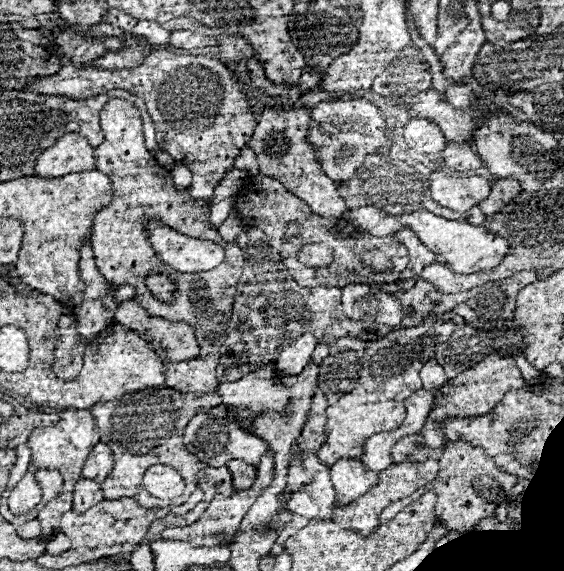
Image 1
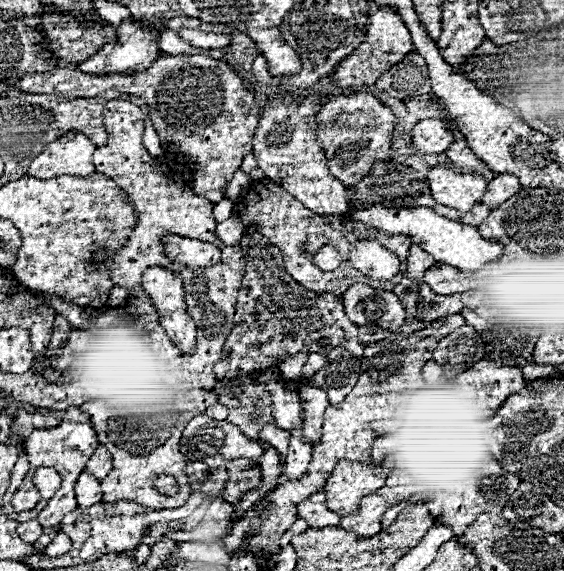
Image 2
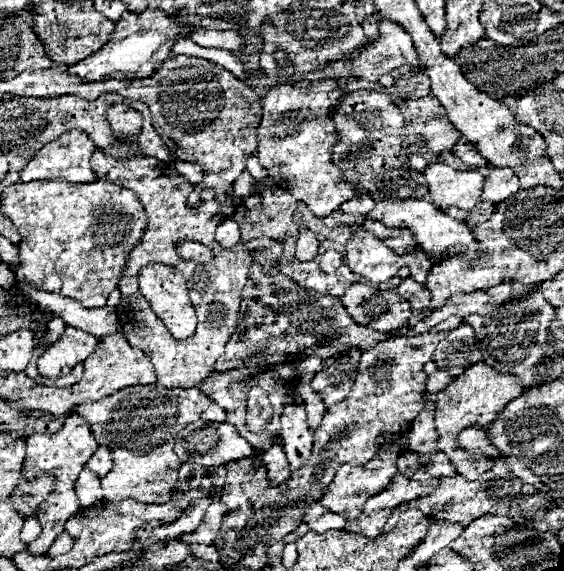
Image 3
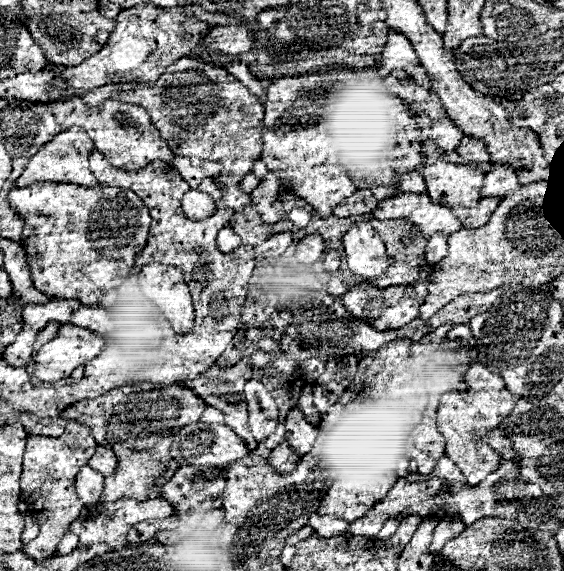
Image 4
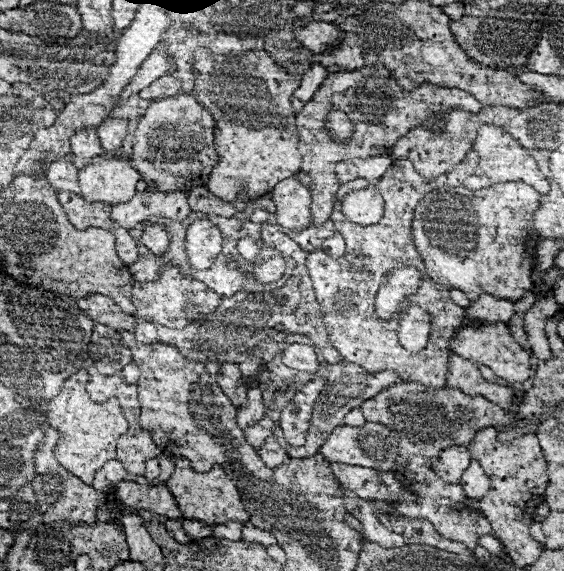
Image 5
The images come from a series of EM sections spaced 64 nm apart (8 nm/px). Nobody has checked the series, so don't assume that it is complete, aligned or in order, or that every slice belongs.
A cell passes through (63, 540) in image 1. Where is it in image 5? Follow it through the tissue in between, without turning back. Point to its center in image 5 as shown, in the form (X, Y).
(489, 543)

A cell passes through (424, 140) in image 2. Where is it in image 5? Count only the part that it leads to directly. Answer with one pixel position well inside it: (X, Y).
(112, 133)

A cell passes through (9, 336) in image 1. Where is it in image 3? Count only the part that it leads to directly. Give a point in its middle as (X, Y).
(12, 353)

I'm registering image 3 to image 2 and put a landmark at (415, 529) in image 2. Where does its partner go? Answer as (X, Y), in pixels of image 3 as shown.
(415, 529)

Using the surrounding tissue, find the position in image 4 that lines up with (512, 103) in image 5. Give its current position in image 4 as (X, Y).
(51, 103)

